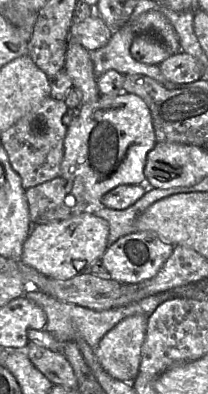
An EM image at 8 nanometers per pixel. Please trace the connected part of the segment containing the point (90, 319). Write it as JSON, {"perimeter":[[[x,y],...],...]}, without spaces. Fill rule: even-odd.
{"perimeter":[[[27,283],[25,284],[25,292],[25,295],[45,312],[47,318],[45,330],[47,332],[51,333],[63,344],[67,341],[75,342],[75,337],[77,339],[83,338],[92,348],[96,348],[103,336],[119,324],[123,319],[134,315],[149,316],[161,303],[176,296],[176,293],[164,292],[123,307],[104,311],[95,311],[74,304],[58,301],[57,299],[38,290],[36,287],[28,285]]]}

